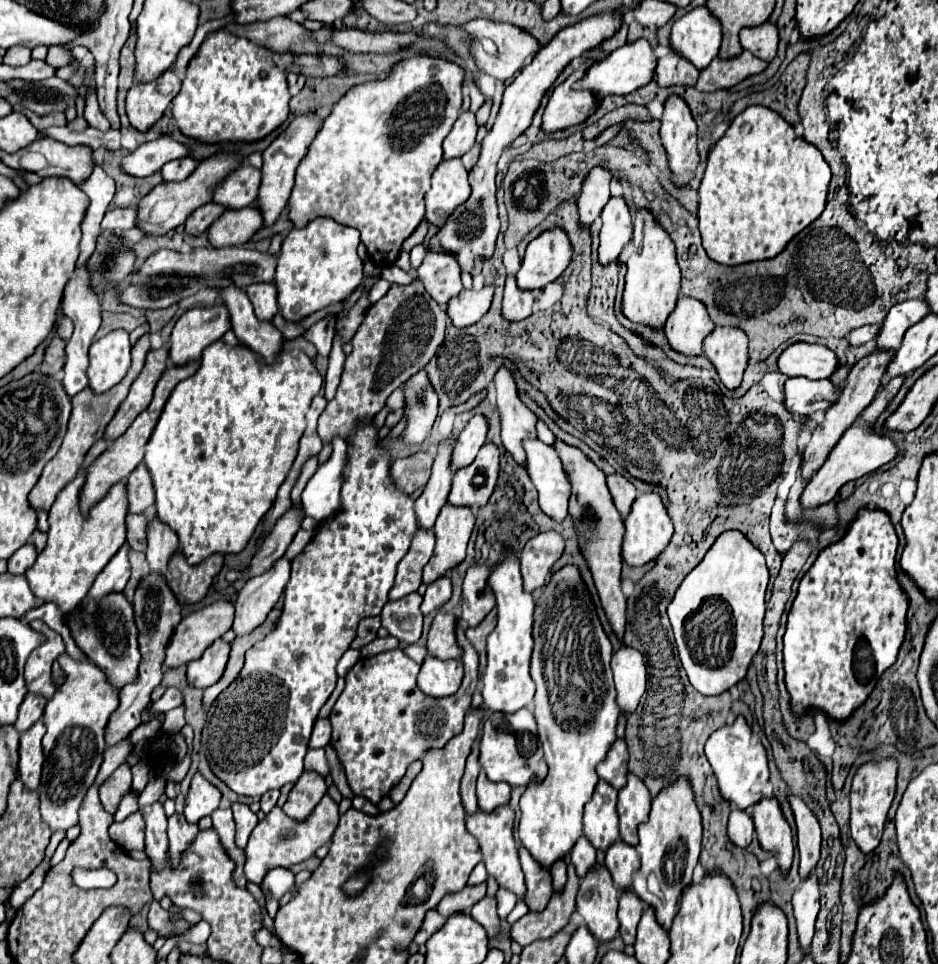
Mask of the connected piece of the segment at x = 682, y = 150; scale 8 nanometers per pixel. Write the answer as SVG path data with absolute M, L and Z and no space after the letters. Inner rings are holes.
M676 93L670 95L664 103L660 123L660 137L668 153L672 179L676 185L686 185L694 179L700 161L696 151L696 123L688 103Z

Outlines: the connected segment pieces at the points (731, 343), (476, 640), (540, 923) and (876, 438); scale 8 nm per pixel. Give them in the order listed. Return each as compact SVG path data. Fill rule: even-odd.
M716 327L704 339L704 353L714 363L722 383L736 389L748 365L748 337L738 327Z
M492 609L492 613L488 613L488 617L478 627L466 629L466 637L474 645L474 649L478 651L478 657L480 657L480 669L478 669L480 675L486 669L486 639L494 631L494 625L496 625L496 611Z
M568 863L568 881L564 889L554 891L544 911L526 913L522 919L518 919L510 931L512 939L524 947L538 939L548 939L560 933L568 925L572 913L576 911L578 883L580 883L580 877L576 875L576 867Z
M904 377L890 379L888 385L884 387L884 393L880 397L876 397L872 401L872 405L868 405L864 409L864 413L858 417L858 421L854 421L854 425L842 435L842 439L830 451L830 455L828 455L826 463L822 465L822 469L808 481L808 485L806 485L806 489L804 489L802 497L800 497L800 509L802 511L816 509L816 507L820 507L824 503L830 503L844 483L848 483L852 479L858 479L858 477L862 477L866 473L872 473L872 471L876 471L878 467L882 467L884 463L888 463L888 461L892 461L896 457L898 447L888 437L884 437L880 433L874 433L872 425L878 419L878 415L882 413L882 409L888 405L888 401L896 395L896 391L900 389L902 381L904 381Z

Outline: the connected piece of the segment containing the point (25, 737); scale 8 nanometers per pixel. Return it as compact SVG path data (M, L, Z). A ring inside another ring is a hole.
M42 721L32 725L28 731L20 733L20 761L18 761L18 779L26 785L26 789L38 787L38 777L42 773Z

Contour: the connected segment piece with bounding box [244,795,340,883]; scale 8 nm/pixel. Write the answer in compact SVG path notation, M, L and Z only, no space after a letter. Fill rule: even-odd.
M324 795L322 801L316 805L316 809L306 817L306 821L294 821L290 819L280 807L274 807L264 821L260 821L254 831L250 833L248 845L246 845L246 865L244 865L244 875L252 883L260 883L262 877L266 875L268 869L276 865L292 867L298 865L306 859L310 859L318 847L326 845L332 839L332 833L338 825L340 813L338 813L338 803L330 797Z

